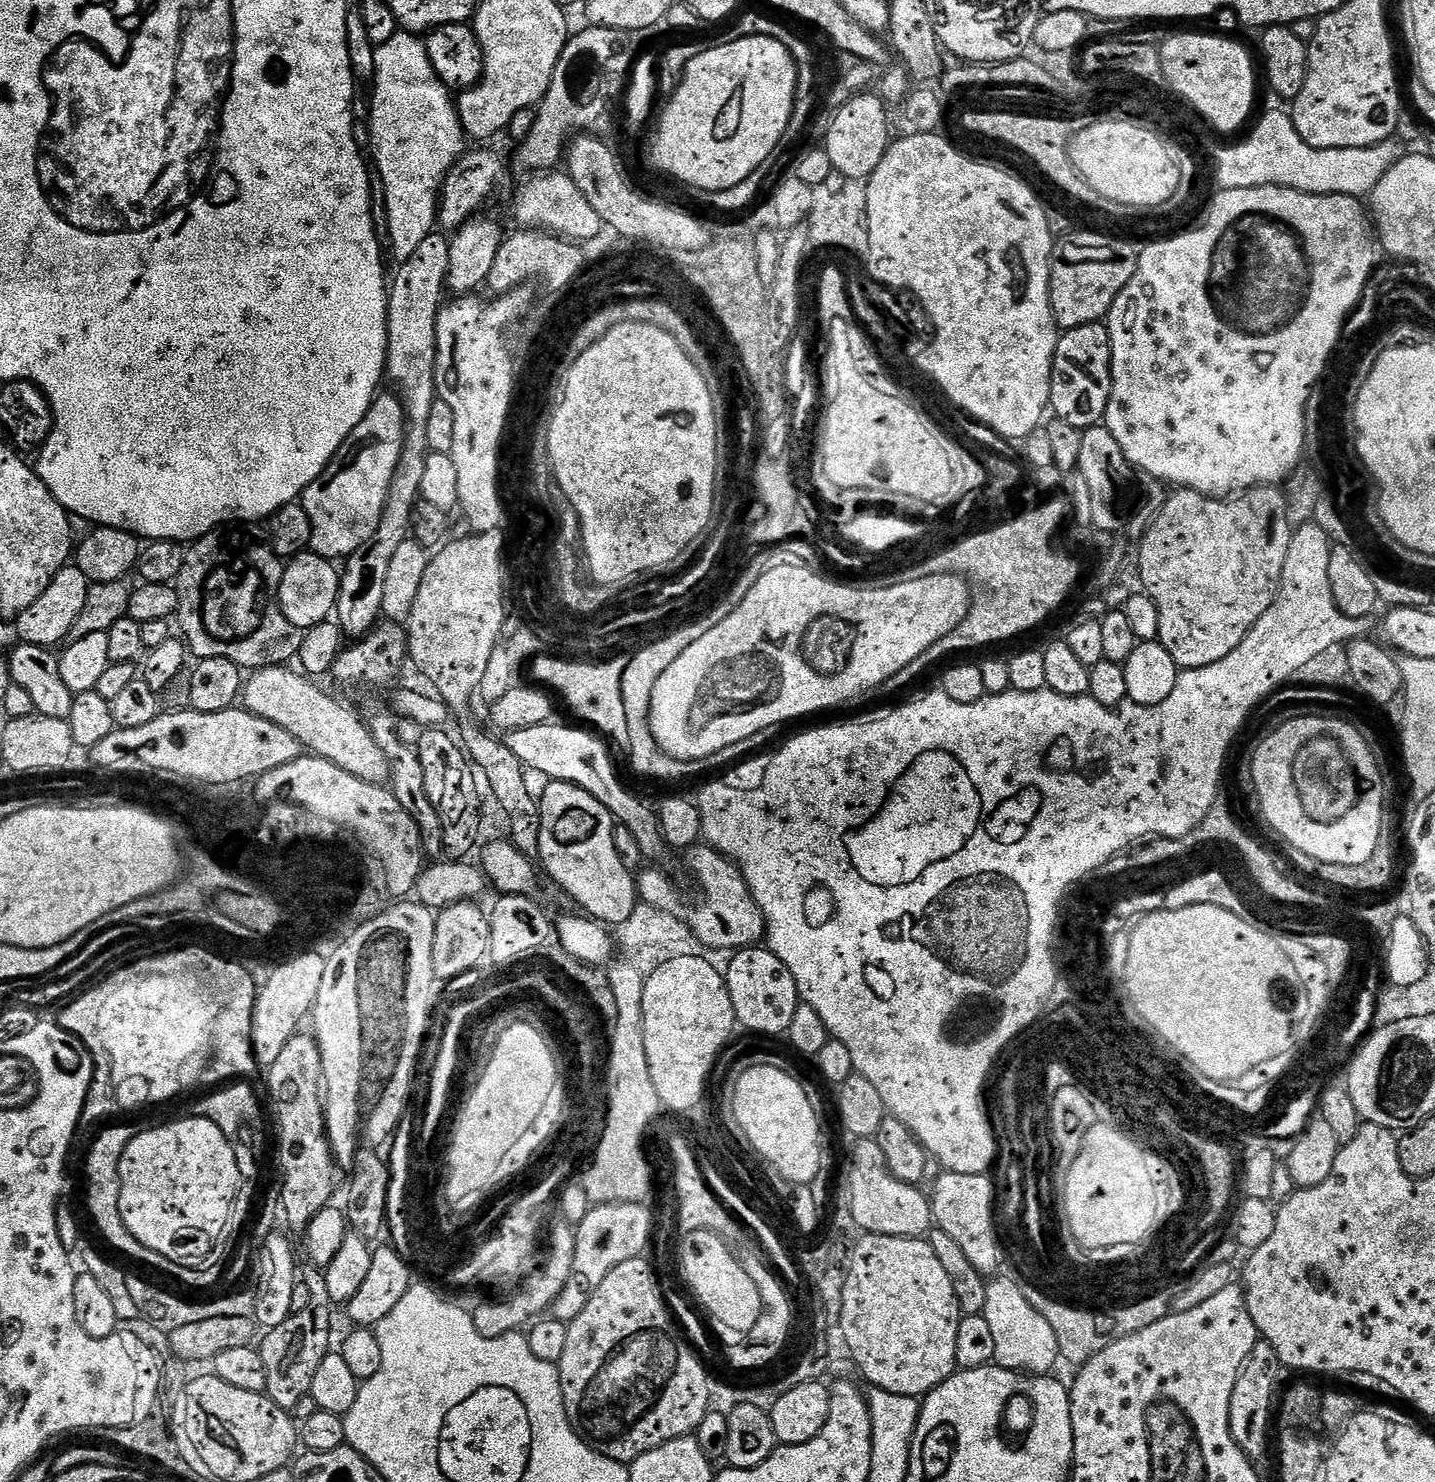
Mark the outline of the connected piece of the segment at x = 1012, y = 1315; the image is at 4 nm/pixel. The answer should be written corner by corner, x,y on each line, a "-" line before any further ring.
1015,1279
991,1281
986,1290
986,1306
983,1316
990,1322
994,1333
995,1363
1001,1368
1011,1368
1021,1374
1048,1374
1053,1370
1056,1360
1061,1359
1058,1338
1050,1330
1050,1322
1026,1302
1022,1290
1018,1290

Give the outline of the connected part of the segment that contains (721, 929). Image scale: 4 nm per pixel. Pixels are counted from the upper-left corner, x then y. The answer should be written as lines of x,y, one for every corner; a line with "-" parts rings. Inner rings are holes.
693,847
687,853
688,868
692,871
697,886
700,887
700,901
693,906
692,913
686,916
689,927
708,950
712,948
739,950
759,945
766,936
764,915
758,902
754,902
739,868
715,848
700,847

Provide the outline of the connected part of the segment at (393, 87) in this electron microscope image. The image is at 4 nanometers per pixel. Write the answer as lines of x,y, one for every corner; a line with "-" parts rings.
401,30
390,42
376,45
374,54
376,77
370,82
372,88
372,117
368,128
372,131
372,156
374,170
382,174
386,190
388,214
387,241
392,242
392,256
396,262
413,257
418,246
438,228
440,194
444,180
466,152
466,137
460,121
457,101
453,93
438,78
430,62
427,43
417,33

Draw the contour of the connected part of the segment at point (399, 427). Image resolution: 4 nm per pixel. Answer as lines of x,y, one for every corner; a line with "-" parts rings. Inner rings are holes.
396,394
377,395
373,400
366,418
354,426
354,430
346,438
346,442
336,451
336,456
326,466
326,470
310,487
305,488
302,503
310,518
312,527
311,551
333,562
354,554
364,543
369,542
379,528
384,507
387,504
388,491
402,458
406,435
406,417
403,402

